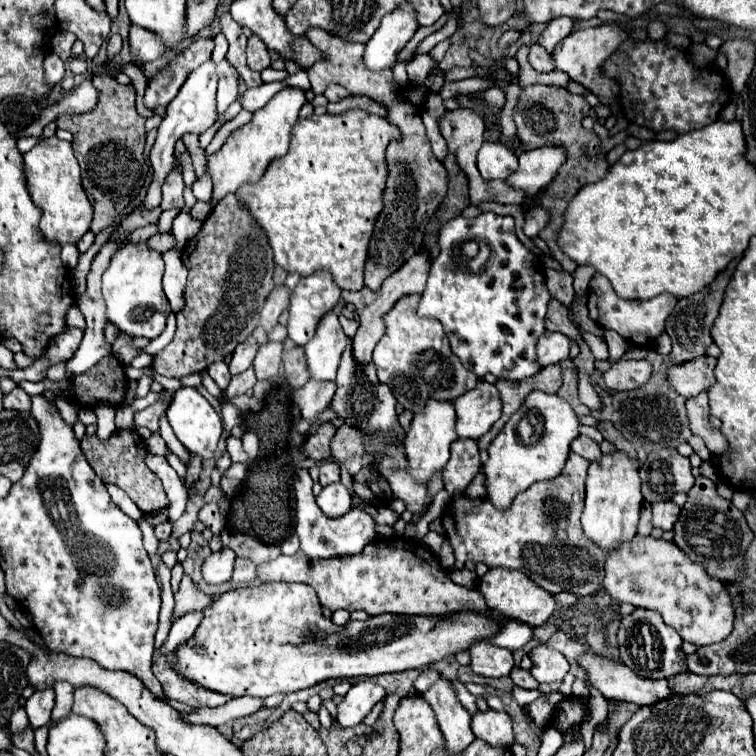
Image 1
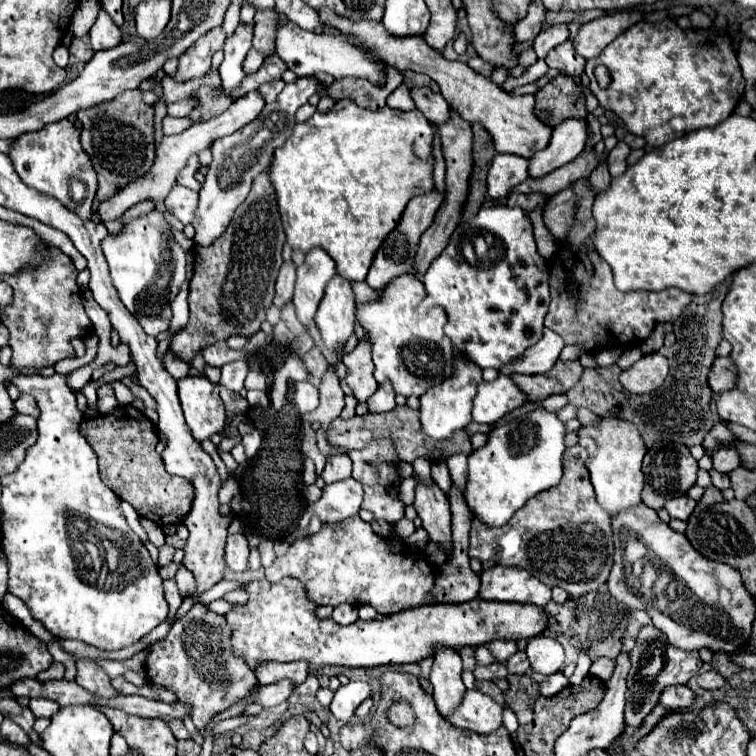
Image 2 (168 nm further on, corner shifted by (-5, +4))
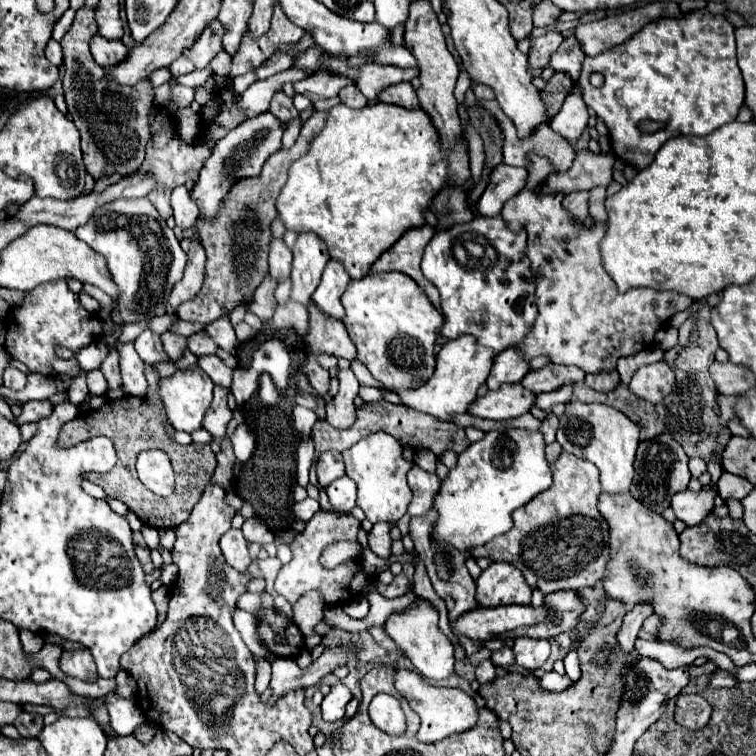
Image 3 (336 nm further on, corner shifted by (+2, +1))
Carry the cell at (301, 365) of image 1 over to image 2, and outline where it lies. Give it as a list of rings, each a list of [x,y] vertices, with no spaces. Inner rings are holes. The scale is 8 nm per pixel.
[[[318,348],[308,350],[308,352],[302,356],[302,360],[304,360],[304,364],[306,364],[308,374],[313,376],[314,379],[321,379],[324,374],[326,374],[326,370],[328,370],[328,362],[326,362],[326,358],[322,356],[322,352],[320,352]]]

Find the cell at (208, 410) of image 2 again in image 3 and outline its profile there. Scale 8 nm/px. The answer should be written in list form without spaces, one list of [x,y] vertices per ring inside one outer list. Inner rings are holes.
[[[199,367],[185,369],[185,371],[179,369],[179,371],[175,371],[171,377],[159,381],[157,395],[159,395],[161,403],[165,405],[169,423],[171,423],[177,431],[191,433],[191,431],[195,431],[195,429],[201,429],[203,417],[207,415],[207,411],[209,411],[209,407],[211,407],[213,381],[211,381],[209,375],[207,375],[203,369],[199,369]]]

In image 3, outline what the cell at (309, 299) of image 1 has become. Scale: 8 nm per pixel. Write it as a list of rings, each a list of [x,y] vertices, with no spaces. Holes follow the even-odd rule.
[[[301,233],[293,245],[293,269],[291,269],[291,281],[293,281],[293,293],[291,297],[303,305],[311,301],[311,295],[315,293],[323,267],[329,261],[329,251],[325,241],[319,235],[313,233]]]

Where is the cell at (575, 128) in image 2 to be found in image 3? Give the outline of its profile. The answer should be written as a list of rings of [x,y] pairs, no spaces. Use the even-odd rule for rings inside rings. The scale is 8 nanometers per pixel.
[[[579,83],[573,85],[571,93],[567,95],[561,111],[551,119],[551,127],[561,133],[565,139],[575,141],[579,139],[579,135],[583,133],[583,129],[587,127],[587,105],[583,101],[583,93]]]

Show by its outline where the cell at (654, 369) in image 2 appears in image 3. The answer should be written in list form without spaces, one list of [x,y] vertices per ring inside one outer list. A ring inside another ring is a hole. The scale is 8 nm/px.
[[[659,361],[637,369],[629,383],[629,389],[631,393],[645,401],[659,403],[673,391],[673,385],[675,385],[673,369],[665,361]]]

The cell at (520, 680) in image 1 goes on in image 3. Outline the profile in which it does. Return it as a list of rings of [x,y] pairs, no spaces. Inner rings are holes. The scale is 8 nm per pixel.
[[[503,647],[503,649],[499,649],[499,651],[493,651],[491,661],[493,661],[497,667],[509,667],[509,665],[515,663],[515,655],[513,655],[511,647]]]

